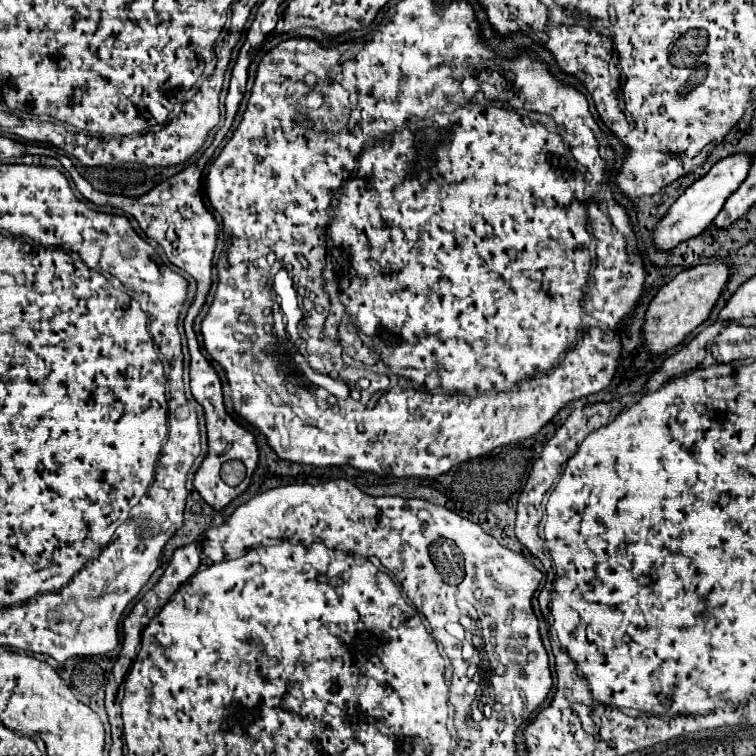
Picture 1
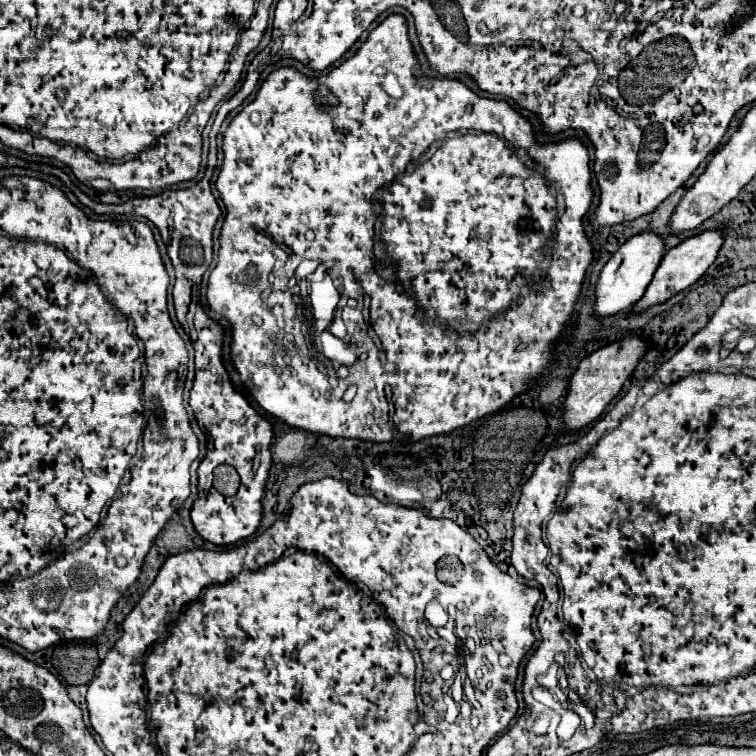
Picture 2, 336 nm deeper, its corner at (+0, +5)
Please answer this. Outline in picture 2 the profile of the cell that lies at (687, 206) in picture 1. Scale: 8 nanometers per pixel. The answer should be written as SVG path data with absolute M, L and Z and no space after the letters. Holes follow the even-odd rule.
M644 230L644 232L628 238L618 248L618 252L610 258L610 262L602 268L602 274L596 284L594 312L598 316L610 316L610 314L616 314L616 312L636 304L640 300L640 296L644 296L648 284L652 282L652 276L654 276L656 268L660 266L660 260L664 258L666 250L668 250L668 246L666 246L664 238L652 230Z

